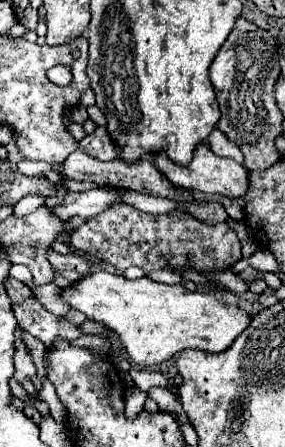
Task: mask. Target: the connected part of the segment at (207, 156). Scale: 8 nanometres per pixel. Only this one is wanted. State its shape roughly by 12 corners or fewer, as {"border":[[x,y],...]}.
{"border":[[199,143],[189,165],[165,151],[153,165],[177,187],[239,197],[247,169]]}

